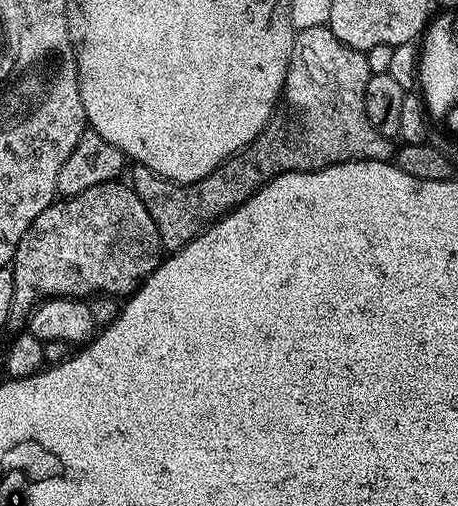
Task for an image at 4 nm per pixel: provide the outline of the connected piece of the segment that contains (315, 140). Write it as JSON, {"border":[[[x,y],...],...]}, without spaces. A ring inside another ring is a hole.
{"border":[[[327,25],[295,31],[283,95],[263,132],[246,149],[227,158],[222,165],[214,168],[214,172],[210,172],[210,176],[197,182],[171,182],[168,178],[158,177],[150,168],[133,165],[132,178],[130,177],[132,191],[136,193],[138,200],[142,200],[142,204],[146,204],[150,216],[154,216],[154,224],[158,224],[158,236],[165,251],[175,252],[190,244],[190,240],[197,238],[217,218],[229,214],[260,186],[280,174],[321,170],[343,162],[389,161],[394,154],[393,139],[383,138],[366,120],[364,89],[371,77],[367,53],[350,48],[342,40],[335,38]]]}

